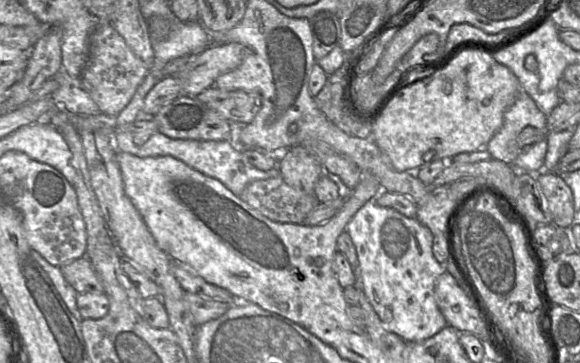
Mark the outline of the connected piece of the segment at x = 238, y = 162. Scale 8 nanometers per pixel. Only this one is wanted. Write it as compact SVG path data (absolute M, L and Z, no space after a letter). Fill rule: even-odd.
M159 131L142 145L134 142L130 132L116 132L113 139L117 151L127 152L138 157L172 156L204 175L219 180L236 196L240 196L244 188L251 182L268 179L275 174L275 169L261 170L251 165L241 148L232 141L172 139Z

